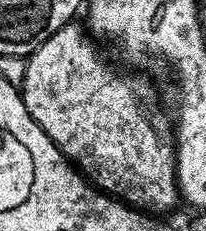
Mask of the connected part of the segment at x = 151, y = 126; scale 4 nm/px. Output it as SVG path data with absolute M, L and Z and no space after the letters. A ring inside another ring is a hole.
M68 22L63 25L61 30L54 32L45 42L41 42L41 46L37 46L37 50L32 52L25 60L25 74L21 85L21 95L25 102L25 110L29 110L29 114L33 118L33 122L37 122L37 126L41 126L41 130L45 130L45 134L49 134L49 138L53 138L53 142L63 151L64 156L99 189L100 192L106 192L109 196L114 196L117 200L122 200L131 207L140 209L148 214L163 214L166 208L171 208L180 199L179 186L175 183L175 149L169 143L169 132L163 129L163 124L159 121L159 108L155 105L155 92L143 80L138 80L135 76L126 76L123 72L118 72L111 64L103 61L101 53L95 49L96 41L82 27L78 28L78 23Z

